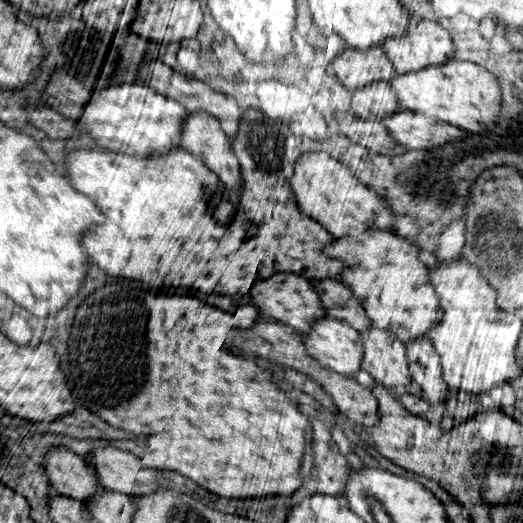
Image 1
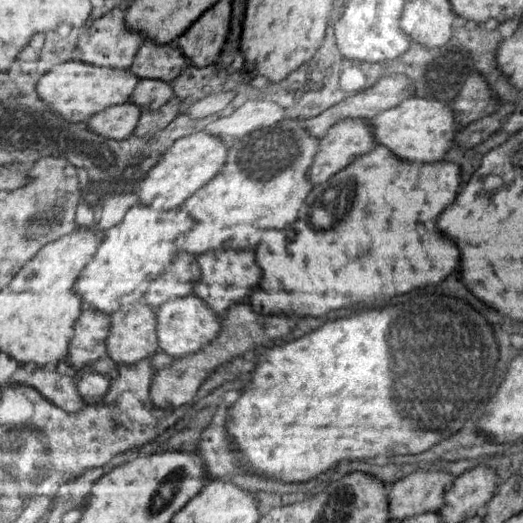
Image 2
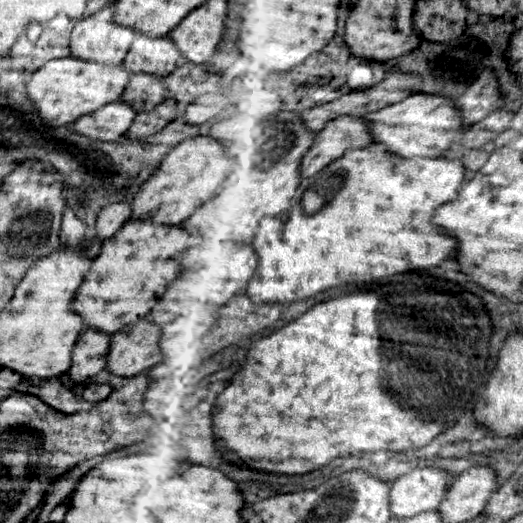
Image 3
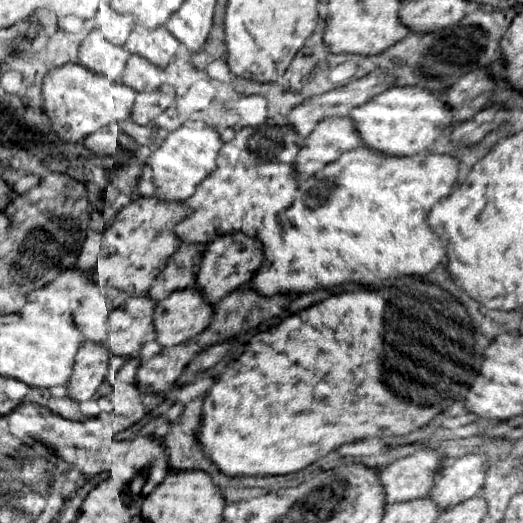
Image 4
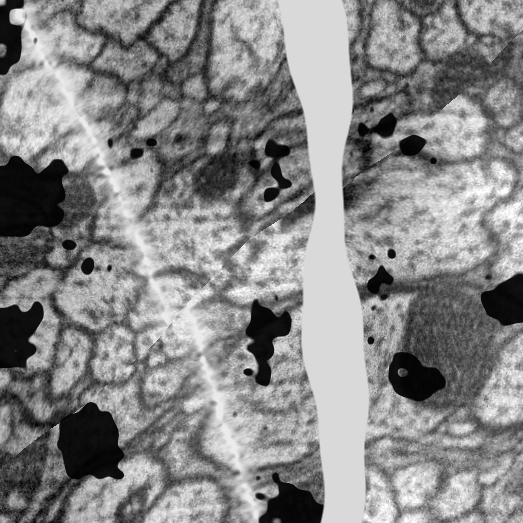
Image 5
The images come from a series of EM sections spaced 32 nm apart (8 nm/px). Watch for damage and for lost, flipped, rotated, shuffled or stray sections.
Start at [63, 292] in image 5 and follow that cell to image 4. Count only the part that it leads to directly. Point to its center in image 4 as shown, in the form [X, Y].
[127, 257]

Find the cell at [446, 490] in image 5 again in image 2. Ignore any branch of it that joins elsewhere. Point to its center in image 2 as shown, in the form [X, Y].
[472, 491]

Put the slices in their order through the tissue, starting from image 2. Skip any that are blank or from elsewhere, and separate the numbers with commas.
2, 3, 1, 4, 5

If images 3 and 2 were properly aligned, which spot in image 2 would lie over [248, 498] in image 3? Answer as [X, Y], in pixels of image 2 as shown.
[258, 512]

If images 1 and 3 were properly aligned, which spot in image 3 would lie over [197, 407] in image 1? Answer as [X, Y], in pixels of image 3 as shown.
[310, 390]

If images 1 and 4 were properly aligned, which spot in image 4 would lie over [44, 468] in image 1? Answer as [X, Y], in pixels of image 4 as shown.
[492, 465]

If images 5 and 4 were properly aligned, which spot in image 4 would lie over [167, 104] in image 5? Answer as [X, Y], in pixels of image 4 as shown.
[197, 87]

